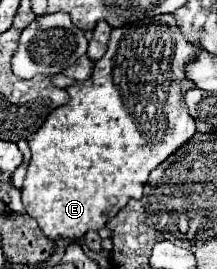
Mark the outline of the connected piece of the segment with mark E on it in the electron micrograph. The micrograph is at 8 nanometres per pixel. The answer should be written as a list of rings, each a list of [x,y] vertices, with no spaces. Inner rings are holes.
[[[161,16],[157,22],[145,20],[145,32],[143,34],[131,32],[127,26],[115,28],[111,32],[111,36],[109,36],[109,46],[107,46],[105,56],[99,62],[95,62],[95,66],[93,66],[93,74],[83,82],[73,82],[71,86],[67,86],[67,94],[71,96],[69,104],[55,108],[47,116],[43,126],[29,138],[31,166],[27,170],[27,176],[25,176],[25,182],[23,182],[23,188],[21,188],[21,200],[23,200],[23,206],[25,206],[27,214],[37,220],[39,228],[43,230],[43,234],[47,238],[51,238],[51,240],[57,240],[57,238],[81,238],[87,230],[101,230],[127,204],[129,198],[141,198],[143,196],[143,186],[147,184],[149,174],[161,162],[165,162],[177,148],[181,148],[189,138],[195,136],[195,122],[193,122],[193,118],[189,114],[189,108],[185,106],[185,92],[195,88],[195,84],[187,78],[185,66],[187,66],[187,62],[191,62],[195,58],[197,50],[201,50],[201,46],[197,42],[189,42],[187,38],[183,38],[183,32],[181,32],[179,26],[175,26],[175,30],[173,30],[173,22],[167,16]],[[107,58],[113,58],[113,64],[109,64]]]

